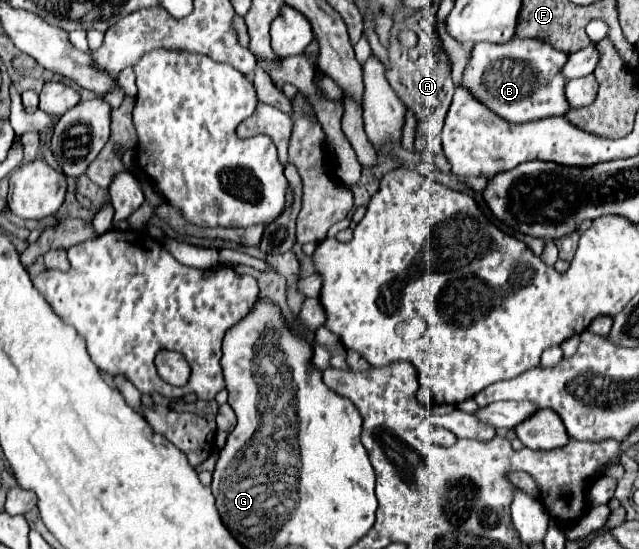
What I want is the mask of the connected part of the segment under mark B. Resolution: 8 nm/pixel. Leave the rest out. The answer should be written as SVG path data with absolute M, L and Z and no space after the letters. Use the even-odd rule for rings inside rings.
M513 38L505 44L479 42L473 48L465 68L463 82L493 112L509 122L531 122L549 116L565 116L569 110L565 98L563 64L567 54L555 50L545 40Z

